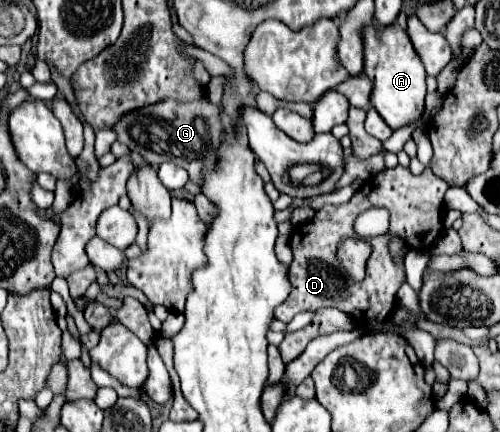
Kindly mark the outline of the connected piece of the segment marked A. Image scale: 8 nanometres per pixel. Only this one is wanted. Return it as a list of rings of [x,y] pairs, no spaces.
[[[365,27],[363,31],[365,43],[365,75],[373,81],[371,105],[377,113],[389,123],[395,131],[399,127],[415,123],[425,111],[425,67],[413,49],[409,35],[399,27]]]

